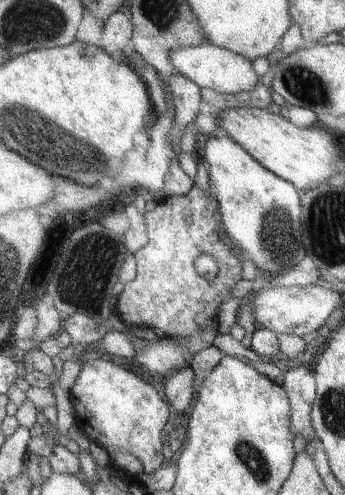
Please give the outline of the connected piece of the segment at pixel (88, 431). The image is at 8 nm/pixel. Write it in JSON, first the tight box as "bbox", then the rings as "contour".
{"bbox":[71,356,167,476],"contour":[[[99,356],[97,360],[91,358],[83,362],[75,378],[71,402],[75,406],[75,422],[85,438],[105,450],[121,448],[123,452],[129,452],[141,462],[143,474],[153,476],[159,472],[163,462],[159,432],[167,422],[167,404],[161,402],[151,384],[121,368],[119,362],[113,364],[109,358]]]}

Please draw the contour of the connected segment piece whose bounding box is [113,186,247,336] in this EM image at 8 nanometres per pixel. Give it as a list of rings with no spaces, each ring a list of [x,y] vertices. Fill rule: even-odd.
[[[191,186],[187,194],[161,198],[151,212],[143,214],[147,244],[133,252],[137,274],[131,282],[123,284],[123,292],[115,298],[113,308],[123,324],[161,330],[163,336],[199,334],[203,324],[217,316],[217,306],[225,298],[233,298],[227,292],[241,280],[239,270],[247,256],[233,244],[235,252],[239,252],[239,256],[235,256],[235,252],[219,240],[217,228],[223,228],[217,218],[217,208],[213,194],[207,196],[201,188]],[[197,254],[209,254],[217,262],[215,278],[205,280],[195,272]]]

